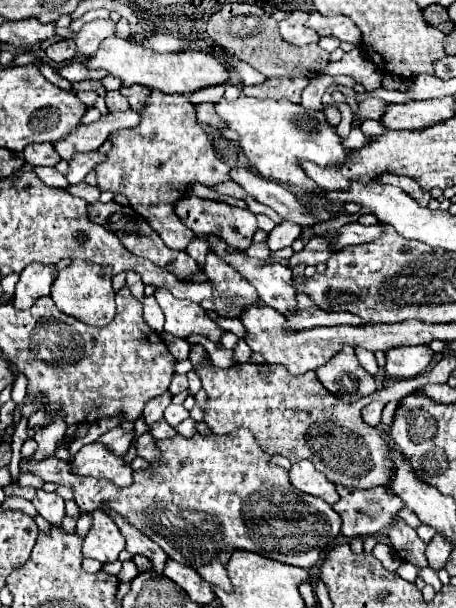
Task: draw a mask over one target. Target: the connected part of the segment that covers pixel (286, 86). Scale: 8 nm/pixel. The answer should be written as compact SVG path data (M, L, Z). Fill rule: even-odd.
M299 76L299 78L269 78L263 84L257 86L243 86L243 94L245 96L253 96L259 100L289 100L299 104L301 102L301 92L303 88L309 84L309 78Z

